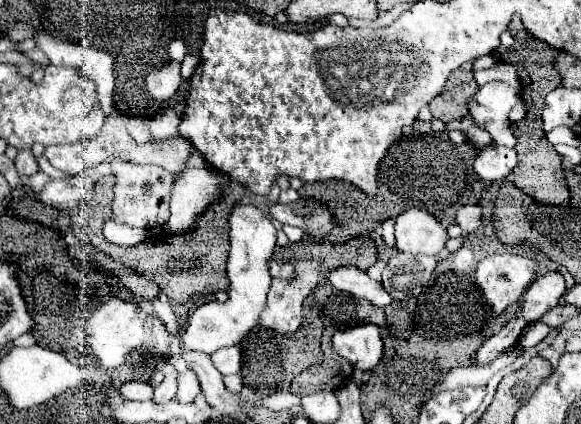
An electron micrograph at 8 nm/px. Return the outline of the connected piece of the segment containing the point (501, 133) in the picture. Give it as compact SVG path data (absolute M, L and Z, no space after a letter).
M491 81L479 89L469 103L469 115L483 125L495 143L515 147L515 137L509 129L509 111L519 101L519 91L503 81Z

